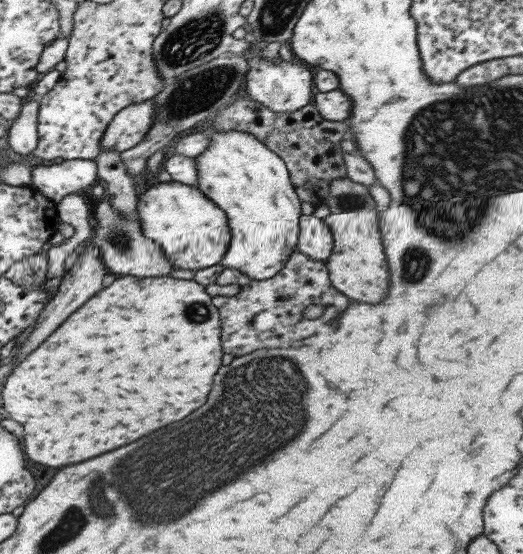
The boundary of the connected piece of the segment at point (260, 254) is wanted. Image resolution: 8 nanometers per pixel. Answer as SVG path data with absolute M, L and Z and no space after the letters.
M205 130L208 135L208 145L205 150L194 158L198 188L211 202L215 203L227 217L230 239L223 258L218 262L224 268L232 268L247 275L250 279L263 280L271 278L283 268L284 262L291 251L296 250L298 237L299 209L298 195L288 176L284 162L272 153L259 139L243 131L213 131Z

